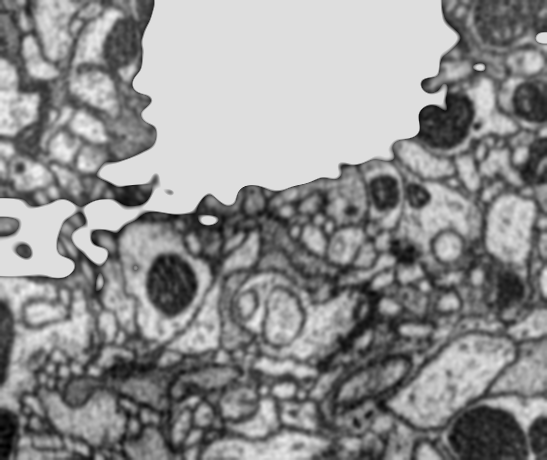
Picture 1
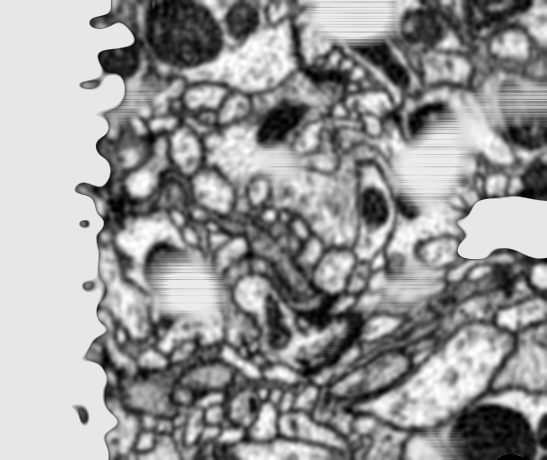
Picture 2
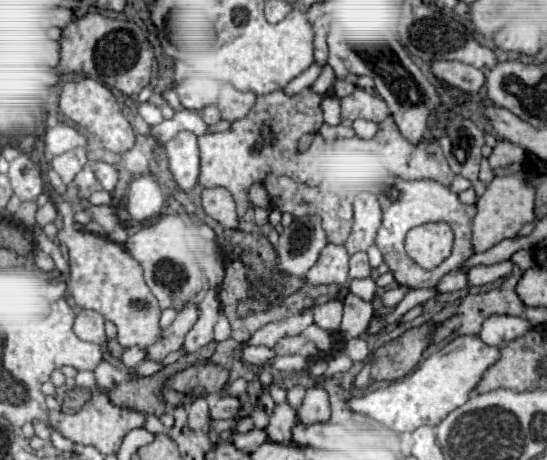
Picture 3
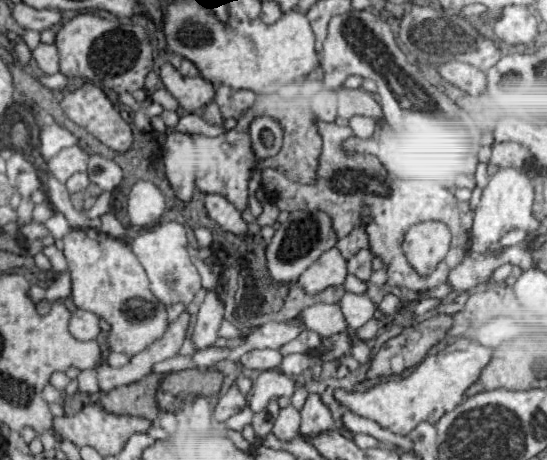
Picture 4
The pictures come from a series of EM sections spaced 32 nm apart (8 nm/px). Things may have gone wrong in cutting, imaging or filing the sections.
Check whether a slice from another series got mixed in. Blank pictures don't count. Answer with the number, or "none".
none

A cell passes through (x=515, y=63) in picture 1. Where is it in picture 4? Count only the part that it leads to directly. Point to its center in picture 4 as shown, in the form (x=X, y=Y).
(x=518, y=27)

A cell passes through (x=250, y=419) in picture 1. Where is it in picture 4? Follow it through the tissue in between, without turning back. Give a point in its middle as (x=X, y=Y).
(x=287, y=426)

